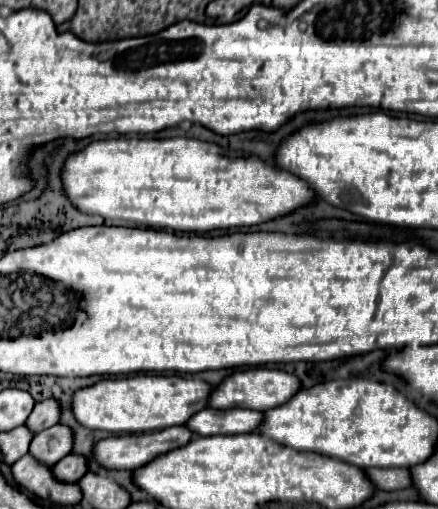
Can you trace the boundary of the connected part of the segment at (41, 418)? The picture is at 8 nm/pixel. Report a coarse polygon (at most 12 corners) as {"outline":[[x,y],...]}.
{"outline":[[54,399],[36,403],[26,427],[40,433],[60,419]]}

